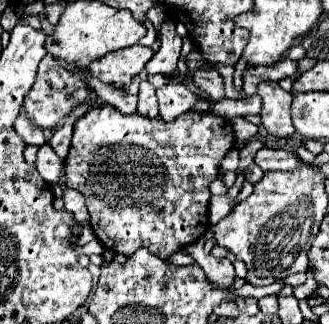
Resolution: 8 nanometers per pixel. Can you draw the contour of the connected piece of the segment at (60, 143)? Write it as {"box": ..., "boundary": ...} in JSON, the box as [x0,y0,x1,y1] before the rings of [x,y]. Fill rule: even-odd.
{"box":[49,100,93,158],"boundary":[[[93,100],[81,104],[77,110],[73,110],[73,112],[67,116],[65,124],[63,124],[59,130],[55,130],[53,136],[49,138],[49,144],[51,144],[53,150],[59,154],[59,158],[65,158],[65,156],[67,156],[67,152],[69,152],[69,142],[71,142],[71,132],[73,132],[73,124],[75,124],[75,120],[77,120],[79,116],[83,116],[83,114],[91,108],[91,104],[93,104]]]}

